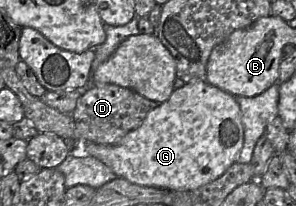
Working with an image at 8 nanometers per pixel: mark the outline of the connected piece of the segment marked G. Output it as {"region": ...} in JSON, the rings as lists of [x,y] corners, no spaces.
{"region":[[[207,81],[186,83],[175,89],[170,98],[150,111],[143,122],[114,144],[86,142],[90,157],[109,167],[117,178],[133,184],[171,190],[191,190],[220,177],[237,162],[244,143],[241,111],[235,96]]]}

